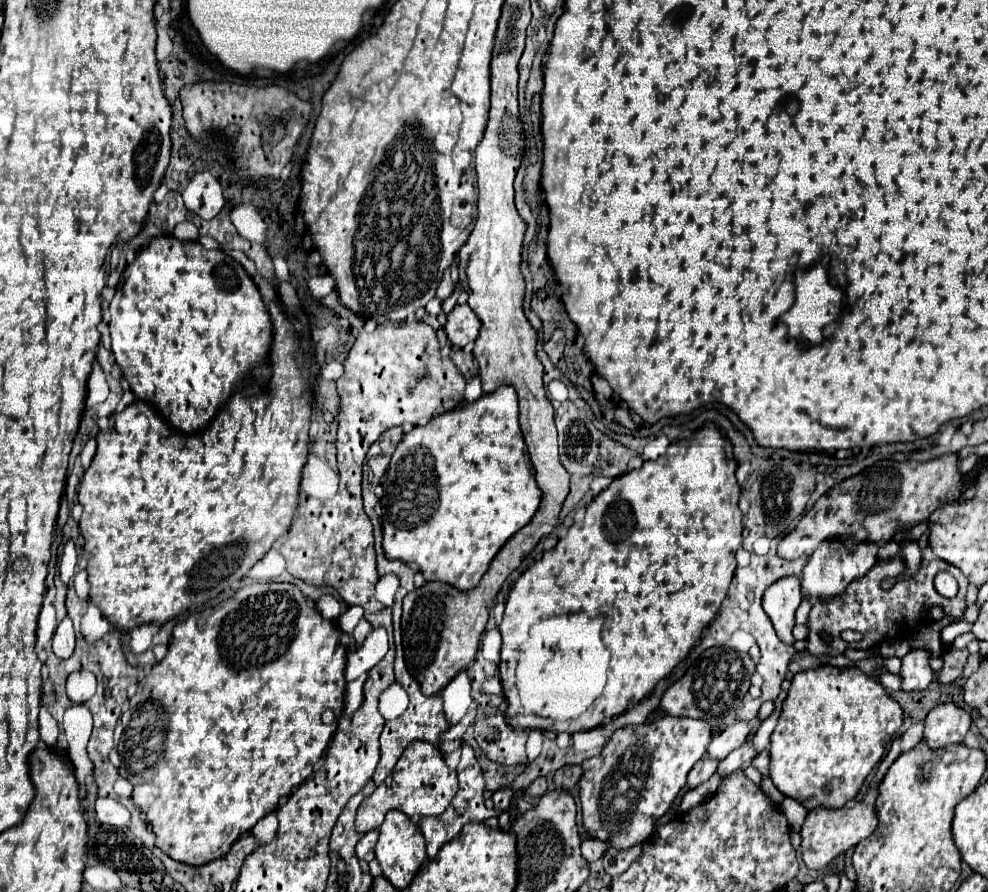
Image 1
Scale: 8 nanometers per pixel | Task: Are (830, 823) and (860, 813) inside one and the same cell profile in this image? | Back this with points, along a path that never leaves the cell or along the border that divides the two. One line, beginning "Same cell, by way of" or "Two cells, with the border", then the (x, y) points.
Same cell, by way of (845, 818)

